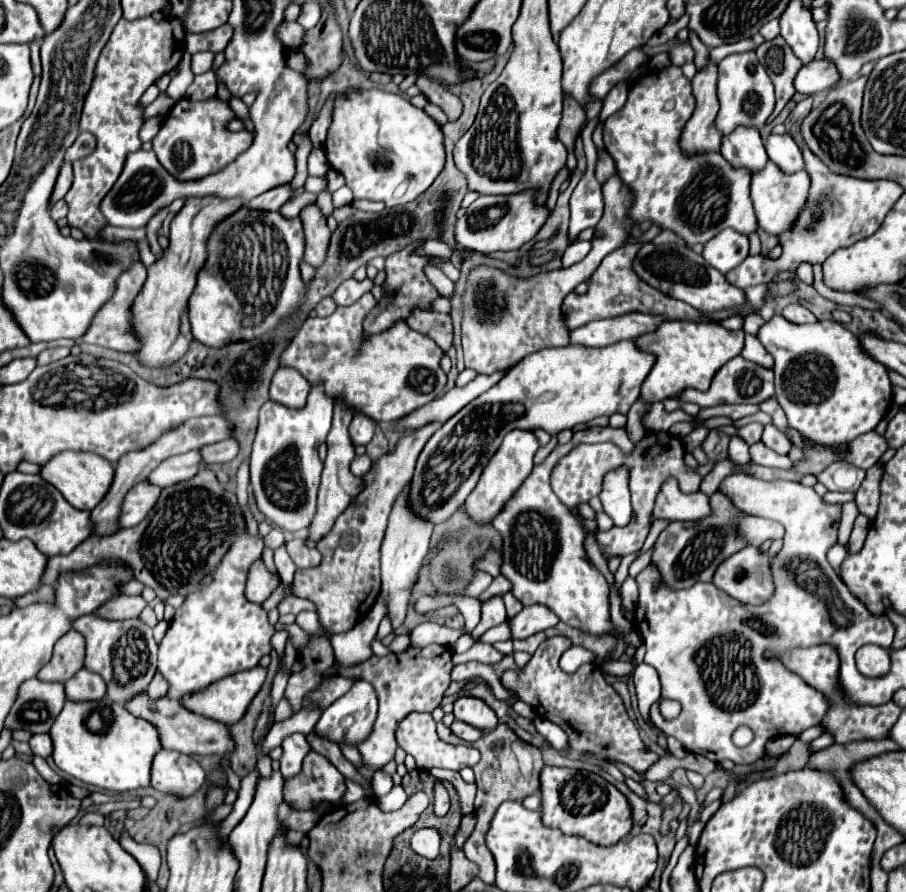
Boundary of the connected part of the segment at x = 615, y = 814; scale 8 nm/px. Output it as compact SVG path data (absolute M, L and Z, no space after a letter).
M545 766L541 772L541 798L543 824L563 834L587 838L597 846L613 846L631 832L633 810L629 800L611 782L593 772Z

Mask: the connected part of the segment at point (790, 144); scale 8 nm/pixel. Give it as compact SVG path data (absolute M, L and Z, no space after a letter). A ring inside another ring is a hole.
M771 134L765 140L765 148L769 158L783 170L783 172L799 172L805 168L803 164L803 154L799 150L799 146L795 144L795 140L789 134L777 136Z

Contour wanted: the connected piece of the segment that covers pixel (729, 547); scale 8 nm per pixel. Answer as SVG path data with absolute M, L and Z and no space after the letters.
M721 490L709 496L711 516L703 518L695 524L691 522L671 522L665 532L659 534L655 542L653 560L663 576L663 580L673 588L689 588L695 582L709 582L717 570L717 566L727 560L731 554L745 548L739 544L739 536L735 538L735 520L743 520L743 516L751 516L743 510L737 510L733 500L725 496Z

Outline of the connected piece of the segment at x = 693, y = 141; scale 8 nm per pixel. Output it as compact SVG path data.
M709 62L709 66L703 72L697 72L695 78L691 80L695 96L695 112L687 120L679 138L679 146L687 156L721 152L721 134L713 124L719 110L715 84L717 84L717 66L713 62Z

